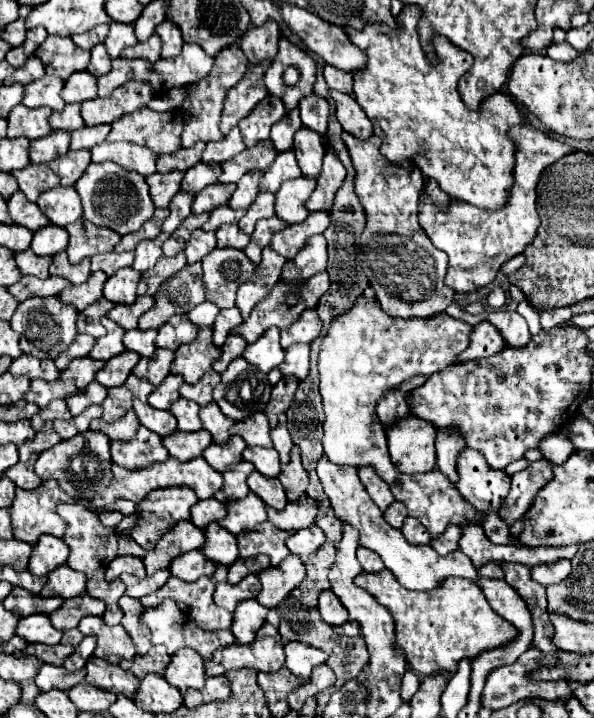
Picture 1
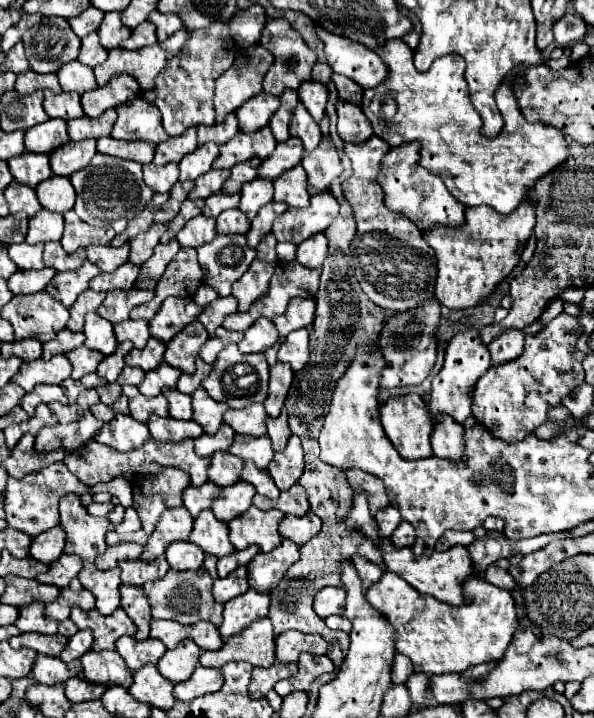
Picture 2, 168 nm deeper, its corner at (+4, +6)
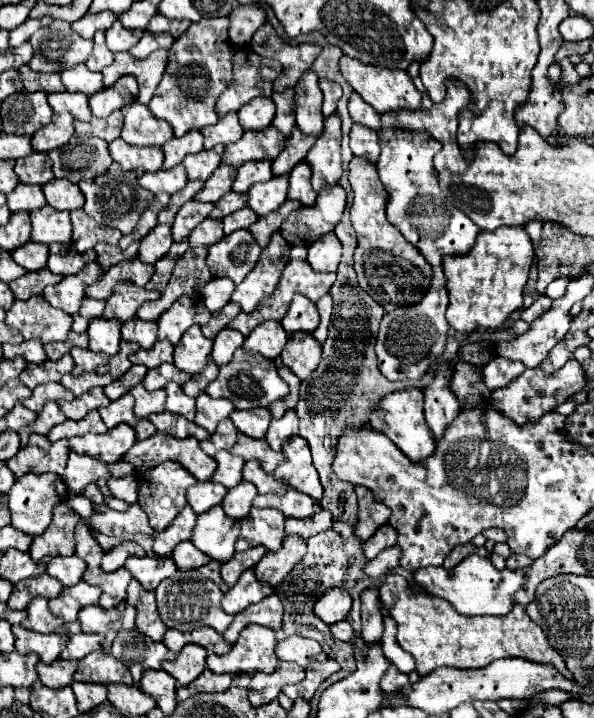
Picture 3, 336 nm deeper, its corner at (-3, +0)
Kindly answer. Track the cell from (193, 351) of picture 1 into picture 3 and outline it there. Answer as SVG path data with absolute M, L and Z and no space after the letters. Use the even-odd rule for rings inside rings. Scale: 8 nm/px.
M191 326L179 344L175 346L175 366L187 374L199 374L203 372L207 364L207 356L211 354L213 342L201 334L199 326Z

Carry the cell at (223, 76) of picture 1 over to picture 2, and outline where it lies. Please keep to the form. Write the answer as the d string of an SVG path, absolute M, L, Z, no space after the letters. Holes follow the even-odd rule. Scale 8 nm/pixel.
M222 22L200 30L188 30L188 36L190 38L182 46L180 54L168 62L168 66L156 76L154 82L156 100L152 104L162 112L164 130L168 130L170 136L180 136L192 126L214 124L214 82L232 66L232 58L236 54L236 44L228 34L228 26Z

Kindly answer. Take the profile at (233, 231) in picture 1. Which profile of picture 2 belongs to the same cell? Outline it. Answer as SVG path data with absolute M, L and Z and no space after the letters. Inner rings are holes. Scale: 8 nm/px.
M238 208L224 210L224 214L216 218L218 234L246 234L248 226L250 226L250 220Z

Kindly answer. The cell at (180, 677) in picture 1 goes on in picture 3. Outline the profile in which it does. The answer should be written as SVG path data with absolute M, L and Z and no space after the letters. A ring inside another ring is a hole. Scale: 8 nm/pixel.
M187 644L175 660L165 662L163 670L169 672L179 684L191 684L205 670L207 650L199 644Z

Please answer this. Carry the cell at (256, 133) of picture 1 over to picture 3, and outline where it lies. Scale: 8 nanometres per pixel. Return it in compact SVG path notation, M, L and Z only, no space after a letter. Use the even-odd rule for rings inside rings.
M255 98L239 110L239 122L245 130L265 130L275 116L275 104L271 98Z

